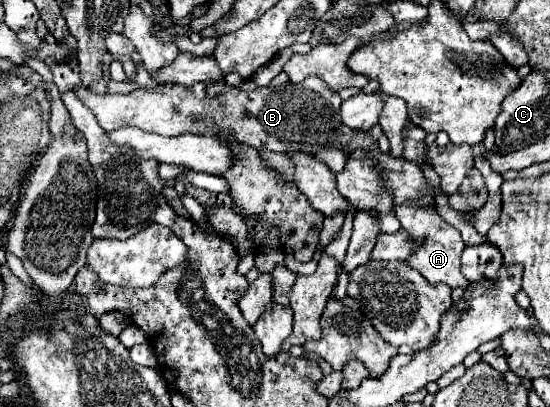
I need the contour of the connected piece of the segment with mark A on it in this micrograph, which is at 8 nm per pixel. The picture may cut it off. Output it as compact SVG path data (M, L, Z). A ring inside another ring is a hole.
M406 203L400 207L394 207L398 221L402 223L402 229L408 231L412 235L412 239L416 243L420 243L420 247L414 251L414 255L410 257L410 267L418 269L432 285L438 283L446 283L452 289L460 287L460 289L468 289L470 283L468 279L464 279L462 271L460 271L460 255L466 247L466 243L460 237L460 231L454 229L452 225L448 225L436 211L436 207L418 207L414 203Z

